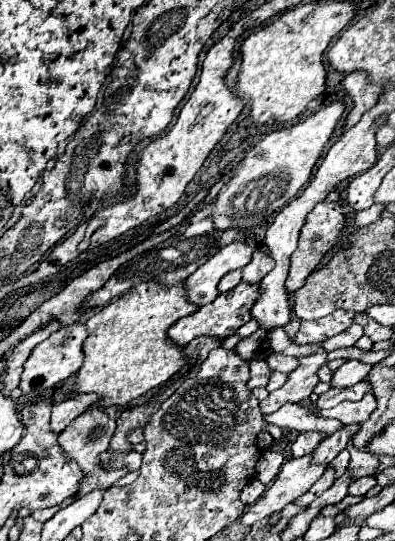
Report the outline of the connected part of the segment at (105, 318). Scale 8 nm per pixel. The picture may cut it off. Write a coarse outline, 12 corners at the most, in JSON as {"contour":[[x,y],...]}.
{"contour":[[140,283],[86,323],[74,395],[126,405],[184,365],[182,285]]}

